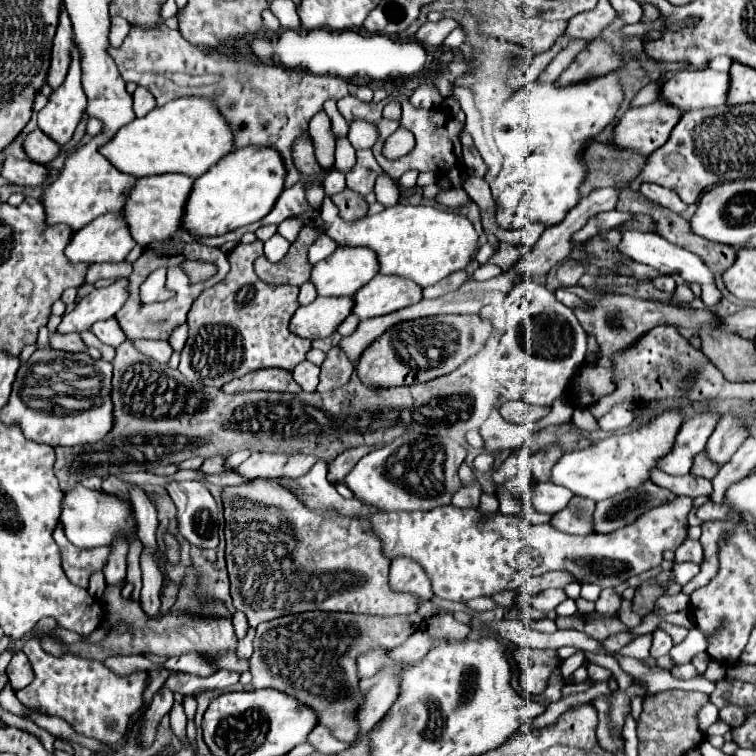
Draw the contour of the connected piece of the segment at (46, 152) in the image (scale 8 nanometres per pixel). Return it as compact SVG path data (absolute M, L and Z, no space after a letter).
M34 130L28 134L26 142L24 142L24 150L28 154L28 158L48 158L48 160L36 160L36 162L42 162L42 164L48 164L50 160L54 160L60 152L60 146L48 138L42 130Z

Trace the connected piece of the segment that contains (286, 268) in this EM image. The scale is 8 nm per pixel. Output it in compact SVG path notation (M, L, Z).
M305 225L298 236L298 240L290 246L290 252L278 262L272 264L268 260L256 260L254 268L256 274L262 282L268 284L294 284L294 286L302 286L312 272L310 262L306 260L306 252L310 248L310 244L314 242L320 235L319 230L314 226Z

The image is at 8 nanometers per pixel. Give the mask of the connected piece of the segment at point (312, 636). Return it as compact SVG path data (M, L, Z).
M300 612L300 614L288 614L274 618L270 622L262 622L256 628L254 636L254 654L248 660L250 672L252 672L252 686L254 688L278 688L294 698L298 698L302 704L314 706L320 714L320 724L334 730L336 738L342 738L344 742L352 744L358 736L358 708L362 704L362 690L358 686L358 670L356 670L356 658L368 650L384 648L392 650L400 646L410 634L418 630L422 624L422 618L418 614L410 616L370 616L370 614L352 614L352 612Z

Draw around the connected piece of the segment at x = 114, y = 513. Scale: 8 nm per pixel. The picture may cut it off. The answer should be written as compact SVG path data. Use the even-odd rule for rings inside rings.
M76 484L72 492L66 494L60 520L64 524L66 538L82 550L108 546L110 540L114 540L116 532L123 532L127 537L136 531L136 521L133 510L130 510L128 502L124 502L112 494L102 494L96 490L88 490L82 484Z

